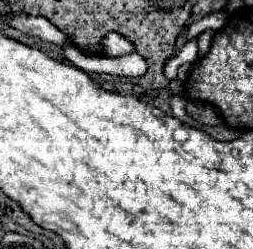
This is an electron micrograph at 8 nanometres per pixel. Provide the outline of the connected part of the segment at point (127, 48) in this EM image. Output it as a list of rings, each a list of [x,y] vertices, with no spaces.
[[[110,34],[106,36],[106,40],[102,40],[104,44],[104,56],[119,57],[122,54],[130,54],[135,52],[134,45],[128,42],[124,36],[118,36],[118,34]]]

